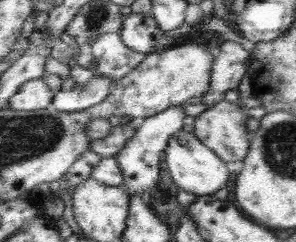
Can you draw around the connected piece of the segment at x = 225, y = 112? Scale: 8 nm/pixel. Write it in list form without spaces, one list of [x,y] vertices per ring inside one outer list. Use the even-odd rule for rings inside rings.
[[[219,101],[195,116],[192,133],[201,144],[210,148],[211,152],[214,152],[227,166],[236,168],[249,148],[248,138],[251,132],[245,129],[246,119],[245,111],[237,106],[236,102]]]

